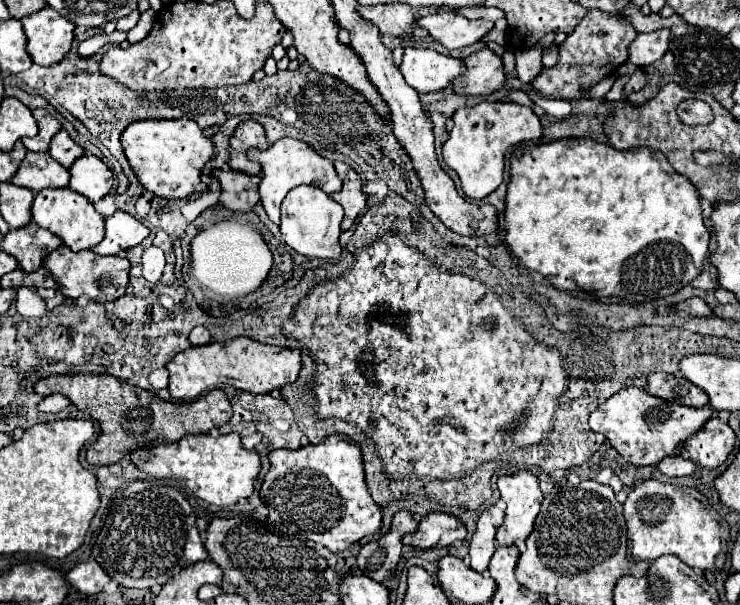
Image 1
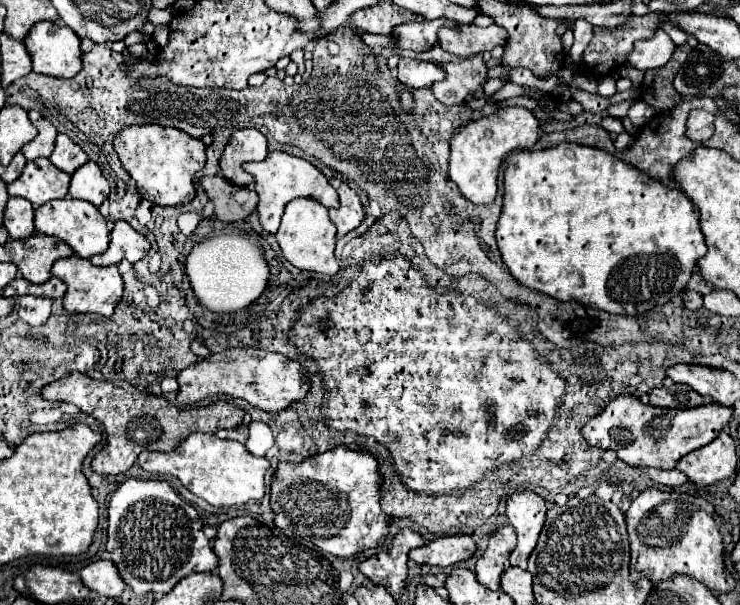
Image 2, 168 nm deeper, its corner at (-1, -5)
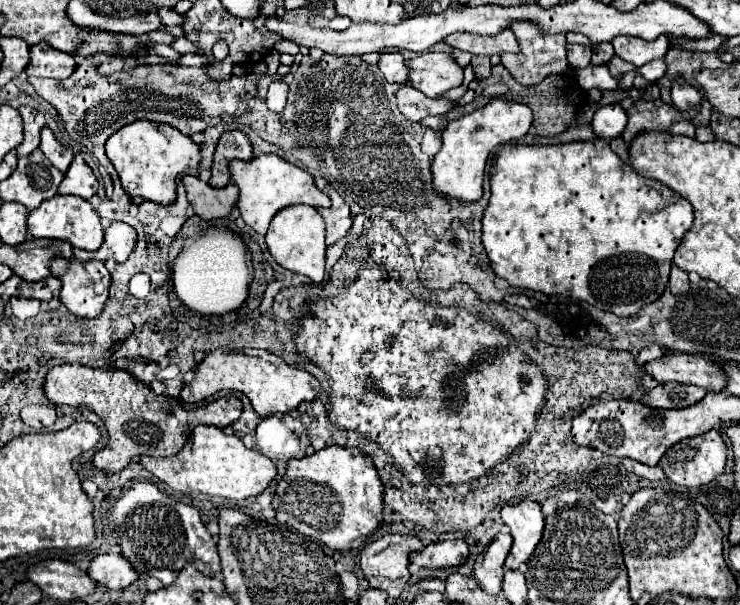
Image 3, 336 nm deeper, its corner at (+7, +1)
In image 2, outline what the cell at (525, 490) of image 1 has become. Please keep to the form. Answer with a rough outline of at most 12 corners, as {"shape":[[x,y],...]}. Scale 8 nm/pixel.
{"shape":[[530,490],[506,500],[518,534],[508,562],[524,566],[546,518],[546,502]]}

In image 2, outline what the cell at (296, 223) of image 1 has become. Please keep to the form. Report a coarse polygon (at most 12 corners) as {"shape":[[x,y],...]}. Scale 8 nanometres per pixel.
{"shape":[[314,198],[286,204],[276,240],[300,270],[334,276],[336,226]]}

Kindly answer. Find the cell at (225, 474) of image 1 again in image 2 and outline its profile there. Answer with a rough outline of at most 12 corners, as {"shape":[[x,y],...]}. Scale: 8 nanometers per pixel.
{"shape":[[190,434],[138,466],[212,506],[264,496],[266,458]]}

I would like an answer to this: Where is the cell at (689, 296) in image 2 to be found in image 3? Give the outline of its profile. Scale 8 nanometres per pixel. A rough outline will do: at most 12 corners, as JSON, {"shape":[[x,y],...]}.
{"shape":[[672,268],[668,288],[676,294],[688,292],[688,274]]}

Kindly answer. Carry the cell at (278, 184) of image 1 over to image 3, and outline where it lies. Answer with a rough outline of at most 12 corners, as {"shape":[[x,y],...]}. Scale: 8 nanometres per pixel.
{"shape":[[274,154],[230,162],[240,216],[266,234],[286,206],[330,208],[308,172]]}

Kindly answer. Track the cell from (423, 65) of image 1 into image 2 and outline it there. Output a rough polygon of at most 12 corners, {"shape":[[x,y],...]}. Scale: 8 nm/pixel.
{"shape":[[402,58],[396,78],[408,88],[430,88],[446,72],[436,62]]}

